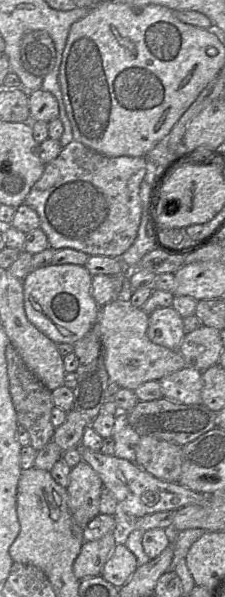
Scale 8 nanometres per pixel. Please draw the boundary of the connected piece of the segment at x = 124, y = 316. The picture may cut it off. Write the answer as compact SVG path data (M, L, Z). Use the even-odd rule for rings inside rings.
M114 299L99 308L92 329L103 342L104 363L110 381L121 388L135 390L147 381L159 381L186 366L179 350L158 345L148 338L148 316L141 308L122 299Z

